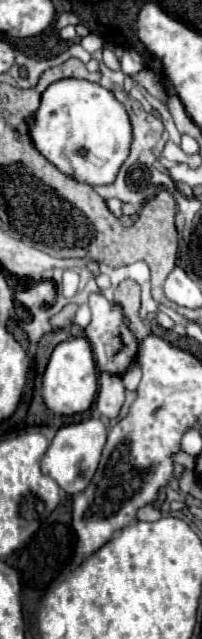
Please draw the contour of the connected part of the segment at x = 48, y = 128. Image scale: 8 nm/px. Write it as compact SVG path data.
M62 78L42 92L40 106L28 120L28 138L62 174L90 186L102 186L114 182L122 162L126 160L132 126L126 108L110 90L96 82Z

